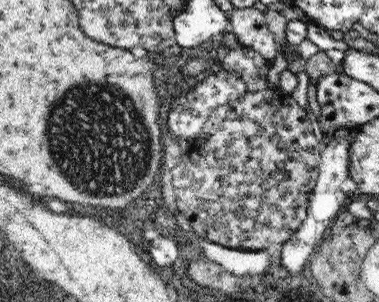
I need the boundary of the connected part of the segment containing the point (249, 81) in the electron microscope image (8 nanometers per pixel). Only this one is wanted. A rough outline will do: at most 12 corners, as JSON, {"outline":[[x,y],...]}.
{"outline":[[243,46],[229,49],[223,69],[247,91],[267,89],[270,61]]}

